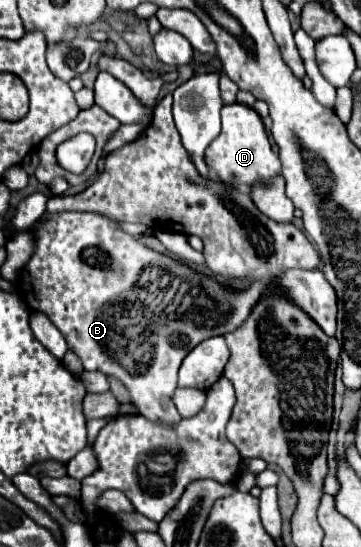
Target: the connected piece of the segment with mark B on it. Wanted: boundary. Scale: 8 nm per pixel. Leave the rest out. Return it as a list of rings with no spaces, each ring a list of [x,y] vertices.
[[[46,214],[42,216],[42,222],[30,226],[30,232],[34,236],[34,252],[16,280],[16,294],[30,310],[42,312],[50,318],[66,338],[68,348],[80,358],[84,370],[98,370],[122,380],[130,392],[130,404],[148,420],[166,424],[182,420],[172,402],[172,394],[176,390],[178,368],[184,356],[202,340],[224,336],[240,328],[248,312],[256,306],[256,300],[272,290],[288,296],[328,336],[334,336],[336,332],[336,292],[324,278],[322,270],[292,270],[280,276],[280,280],[268,280],[268,284],[256,280],[256,284],[236,290],[230,284],[220,284],[214,276],[196,272],[196,268],[188,268],[188,264],[146,248],[138,238],[126,234],[118,220],[102,214]]]

